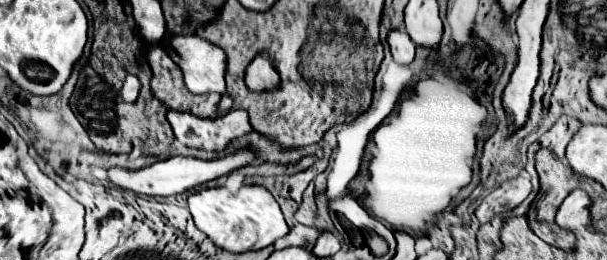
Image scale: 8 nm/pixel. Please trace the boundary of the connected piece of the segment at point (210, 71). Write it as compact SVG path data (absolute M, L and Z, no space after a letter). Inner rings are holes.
M174 36L174 38L164 38L160 42L160 46L168 52L168 56L180 66L182 70L182 78L184 78L184 86L194 94L219 93L221 100L219 108L222 108L222 103L233 103L232 99L226 94L226 54L222 48L210 44L208 40L194 36Z

